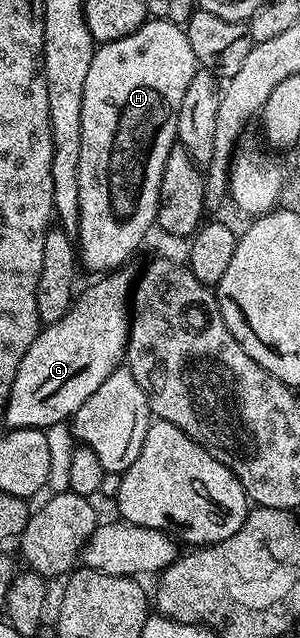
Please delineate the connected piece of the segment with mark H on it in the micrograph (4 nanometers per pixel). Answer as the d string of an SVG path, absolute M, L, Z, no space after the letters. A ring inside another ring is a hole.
M148 20L137 32L125 36L121 40L104 42L96 49L93 60L89 64L89 73L85 75L85 96L81 96L81 164L79 165L79 187L81 188L81 220L77 239L77 258L87 270L98 272L114 272L124 265L123 262L143 242L143 237L155 226L155 213L159 203L161 188L161 172L165 172L165 160L177 139L177 116L181 108L181 100L185 96L185 88L189 88L189 80L193 80L197 63L193 56L193 48L189 48L187 31L184 27L174 26L168 22Z

